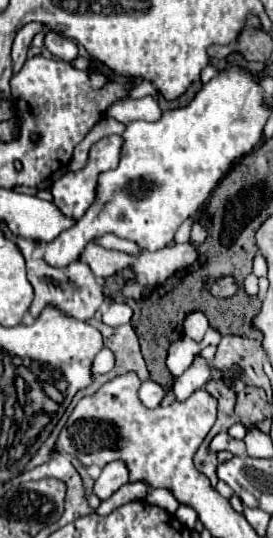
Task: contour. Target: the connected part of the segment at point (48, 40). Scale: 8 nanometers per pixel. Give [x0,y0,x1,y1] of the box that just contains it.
[45,29,79,61]

